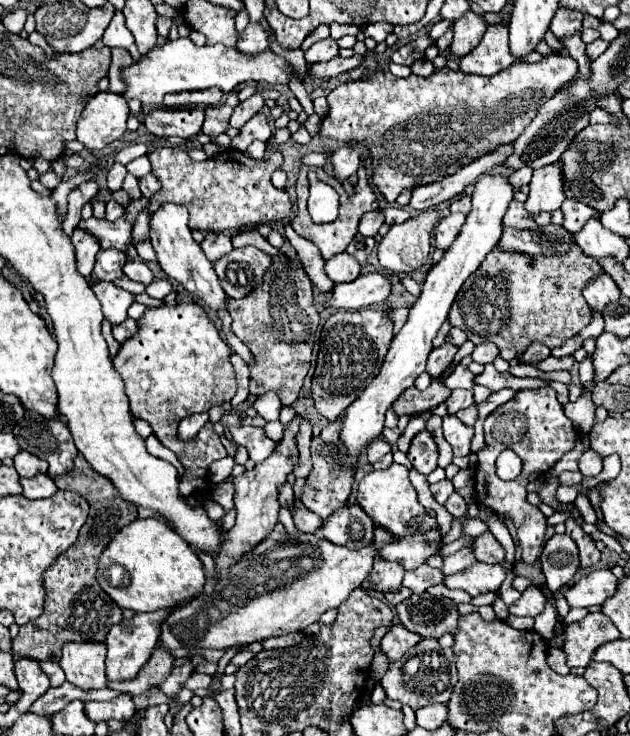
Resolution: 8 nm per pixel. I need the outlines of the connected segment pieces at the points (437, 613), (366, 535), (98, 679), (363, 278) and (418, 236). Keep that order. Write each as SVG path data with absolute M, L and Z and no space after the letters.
M429 592L413 594L397 604L397 616L401 624L423 638L441 638L443 634L455 634L461 618L457 602L443 596L431 596Z
M345 506L321 526L323 536L347 548L365 548L373 542L373 520L359 506Z
M69 642L63 646L59 666L63 668L67 680L85 692L107 688L105 652L105 644L99 642Z
M361 274L357 280L347 284L335 284L333 290L325 296L323 302L325 308L337 308L337 310L359 310L369 308L373 304L383 302L389 296L391 284L389 280L379 274Z
M425 210L413 218L409 218L403 224L395 224L391 226L391 230L383 236L381 244L379 244L379 264L393 274L409 274L417 268L421 268L429 256L429 248L431 248L431 234L437 228L437 222L441 220L441 210Z

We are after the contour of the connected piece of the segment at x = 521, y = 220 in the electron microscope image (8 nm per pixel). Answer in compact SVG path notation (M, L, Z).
M513 200L509 204L507 214L503 216L503 224L505 226L515 226L519 229L536 230L537 226L545 226L551 222L551 214L543 212L539 216L531 216L529 212L525 212L525 206L517 200Z

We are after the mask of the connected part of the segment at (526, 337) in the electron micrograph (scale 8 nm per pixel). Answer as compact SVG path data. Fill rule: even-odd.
M577 244L565 256L539 258L491 250L475 270L475 276L459 290L449 312L449 322L459 326L473 344L493 342L505 360L513 360L533 342L559 348L591 324L593 312L587 300L583 300L583 284L601 274L603 268L585 256Z

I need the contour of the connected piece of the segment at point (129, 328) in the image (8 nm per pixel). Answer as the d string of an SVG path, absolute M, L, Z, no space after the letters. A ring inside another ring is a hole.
M127 318L123 324L119 324L119 326L113 326L113 336L115 336L115 340L117 342L125 342L125 340L129 340L135 332L139 332L139 326L137 326L137 320L133 320L133 318Z

